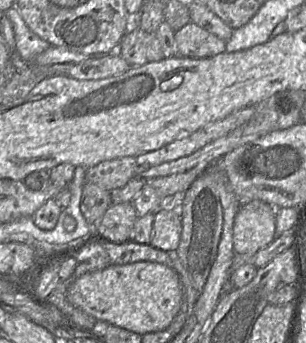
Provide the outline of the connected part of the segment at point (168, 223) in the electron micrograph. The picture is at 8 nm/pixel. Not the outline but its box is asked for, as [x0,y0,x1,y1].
[150,210,182,252]

